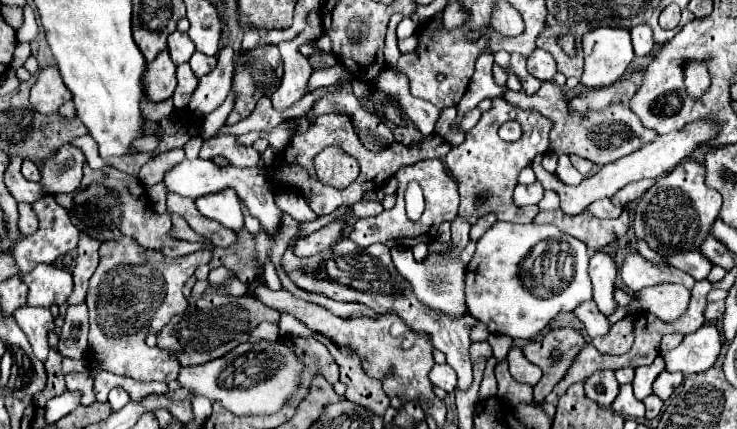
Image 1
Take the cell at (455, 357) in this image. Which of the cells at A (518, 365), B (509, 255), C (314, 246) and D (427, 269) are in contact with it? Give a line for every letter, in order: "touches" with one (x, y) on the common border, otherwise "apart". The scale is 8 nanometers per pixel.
A: apart
B: touches (472, 316)
C: touches (314, 254)
D: touches (415, 293)

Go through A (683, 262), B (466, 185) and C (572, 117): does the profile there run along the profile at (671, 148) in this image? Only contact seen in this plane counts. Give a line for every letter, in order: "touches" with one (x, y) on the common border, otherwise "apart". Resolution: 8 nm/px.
A: apart
B: touches (535, 156)
C: touches (628, 154)

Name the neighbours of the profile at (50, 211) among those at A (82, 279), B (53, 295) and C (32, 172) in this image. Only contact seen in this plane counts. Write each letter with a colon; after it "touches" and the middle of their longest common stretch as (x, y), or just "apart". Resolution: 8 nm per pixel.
A: touches (78, 240)
B: touches (37, 265)
C: apart

